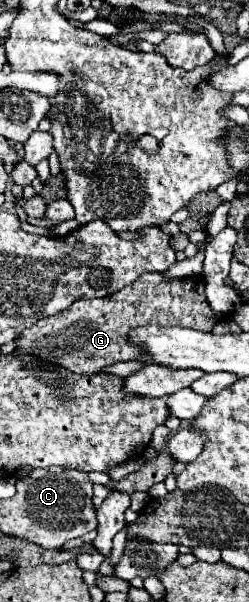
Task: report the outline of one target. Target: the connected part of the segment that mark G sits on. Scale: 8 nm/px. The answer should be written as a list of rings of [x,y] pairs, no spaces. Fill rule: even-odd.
[[[148,272],[136,278],[132,286],[124,286],[108,298],[80,300],[56,316],[40,318],[34,326],[26,328],[20,334],[18,350],[34,354],[78,374],[96,374],[116,362],[140,360],[144,358],[144,354],[140,354],[140,346],[132,346],[132,342],[128,342],[128,330],[160,324],[212,332],[218,322],[226,320],[226,316],[216,314],[210,308],[204,288],[206,280],[202,276],[168,278],[166,274]]]

